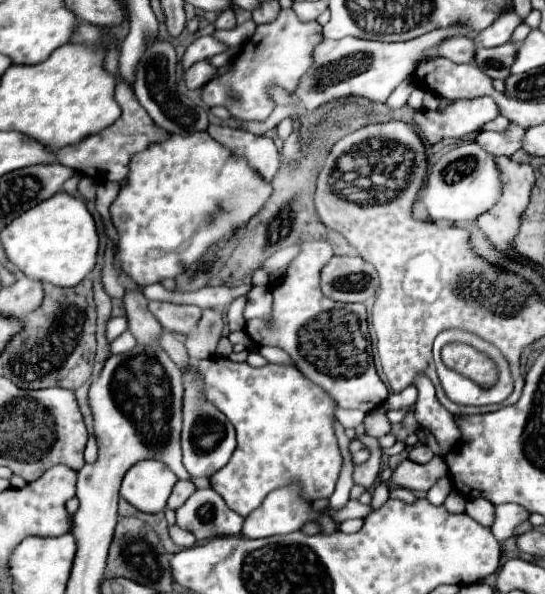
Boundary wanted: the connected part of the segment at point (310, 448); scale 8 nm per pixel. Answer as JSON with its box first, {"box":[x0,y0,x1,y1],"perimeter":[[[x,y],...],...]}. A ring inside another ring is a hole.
{"box":[199,358,343,518],"perimeter":[[[207,358],[199,362],[199,370],[205,380],[207,400],[211,400],[229,418],[237,432],[237,448],[229,464],[209,478],[211,488],[223,496],[233,512],[243,518],[249,516],[261,506],[273,488],[287,486],[295,478],[301,482],[303,496],[307,500],[329,498],[333,494],[343,458],[333,428],[337,402],[333,402],[329,392],[323,392],[321,386],[313,384],[291,364],[265,364],[263,368],[253,368],[247,362],[231,362],[229,358]]]}

